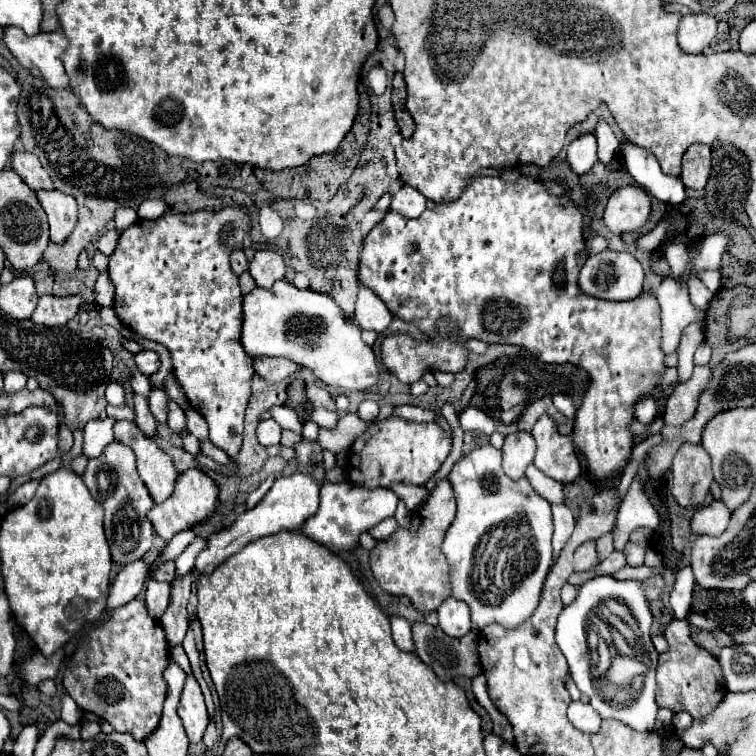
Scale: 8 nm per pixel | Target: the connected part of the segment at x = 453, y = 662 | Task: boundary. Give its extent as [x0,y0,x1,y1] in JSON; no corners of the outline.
[412,622,482,680]

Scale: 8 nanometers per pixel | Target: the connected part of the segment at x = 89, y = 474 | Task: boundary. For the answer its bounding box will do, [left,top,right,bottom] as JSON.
[82,442,154,566]

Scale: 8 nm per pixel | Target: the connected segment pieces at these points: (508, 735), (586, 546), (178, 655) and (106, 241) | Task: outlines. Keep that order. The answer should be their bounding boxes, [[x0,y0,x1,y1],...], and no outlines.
[[486,702,514,742],[574,540,598,572],[171,645,193,676],[98,230,120,256]]

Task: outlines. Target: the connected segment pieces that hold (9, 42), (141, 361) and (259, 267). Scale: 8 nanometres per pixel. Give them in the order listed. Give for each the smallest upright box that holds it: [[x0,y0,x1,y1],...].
[[4,26,68,88],[134,350,160,376],[250,250,284,288]]

